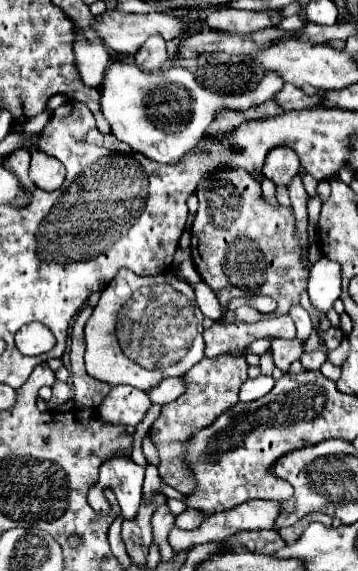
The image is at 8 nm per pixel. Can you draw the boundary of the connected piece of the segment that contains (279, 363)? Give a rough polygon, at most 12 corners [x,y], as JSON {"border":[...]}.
{"border":[[273,339],[271,355],[277,369],[289,373],[303,353],[299,339]]}

